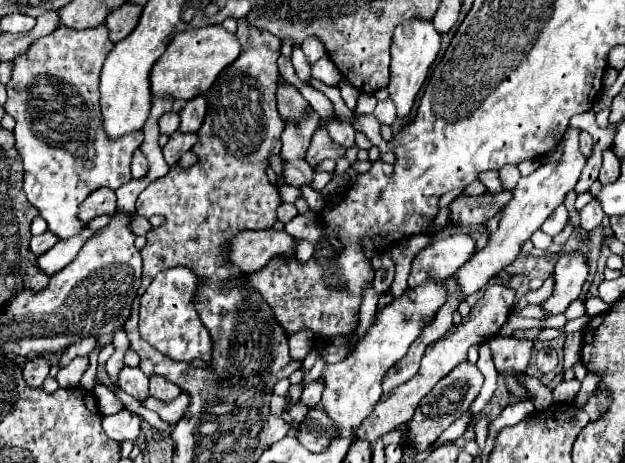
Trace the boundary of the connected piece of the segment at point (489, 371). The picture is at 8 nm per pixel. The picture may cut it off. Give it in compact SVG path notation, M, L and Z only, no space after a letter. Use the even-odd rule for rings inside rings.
M481 343L481 347L479 347L479 361L477 361L477 367L479 367L479 371L483 373L485 383L483 383L483 387L481 387L481 393L479 393L477 401L471 405L471 415L473 415L473 417L479 415L479 413L485 409L485 405L489 403L489 399L491 399L495 387L497 387L497 369L495 369L493 359L491 359L489 343Z

